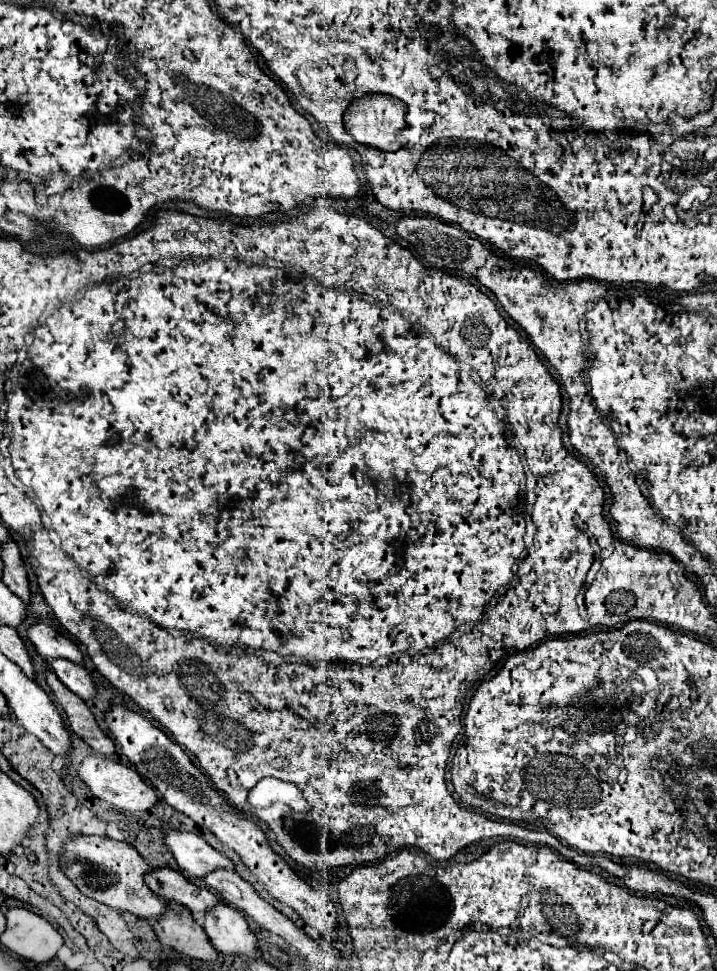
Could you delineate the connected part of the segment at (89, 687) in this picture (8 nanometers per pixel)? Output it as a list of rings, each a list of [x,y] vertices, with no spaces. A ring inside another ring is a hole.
[[[52,659],[48,663],[50,663],[50,669],[58,675],[58,679],[72,693],[76,693],[84,701],[94,699],[94,695],[96,695],[96,683],[94,683],[94,679],[88,675],[88,671],[84,667],[74,665],[72,661],[66,661],[66,659]]]

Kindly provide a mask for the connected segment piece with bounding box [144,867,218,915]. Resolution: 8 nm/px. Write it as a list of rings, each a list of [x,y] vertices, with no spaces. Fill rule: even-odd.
[[[158,867],[146,873],[146,885],[160,899],[174,899],[176,903],[188,907],[192,913],[204,913],[208,907],[218,905],[218,897],[210,893],[206,887],[198,887],[190,883],[180,871],[170,867]]]

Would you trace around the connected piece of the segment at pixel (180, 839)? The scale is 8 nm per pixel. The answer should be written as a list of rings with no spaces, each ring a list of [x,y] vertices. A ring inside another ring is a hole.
[[[166,831],[166,845],[176,857],[182,871],[202,879],[214,869],[234,871],[234,863],[210,847],[200,835],[186,831]]]

